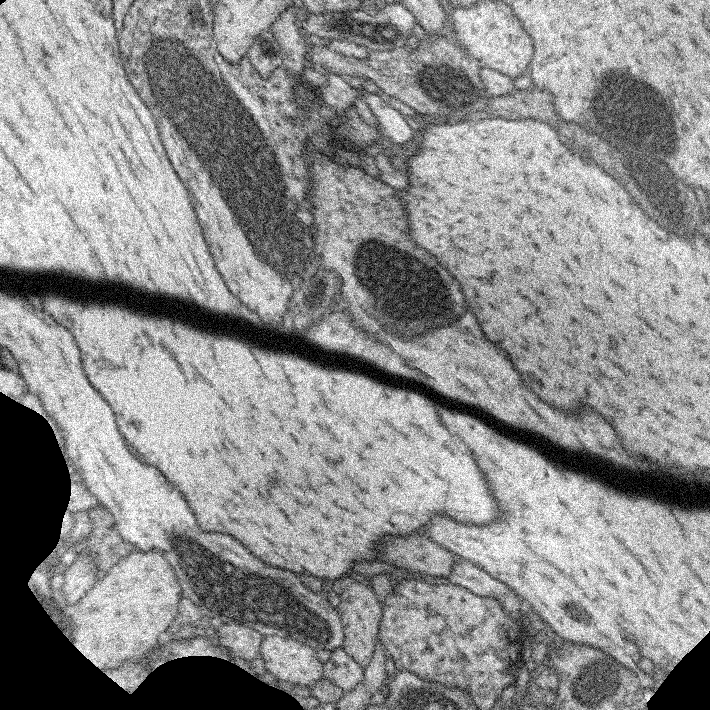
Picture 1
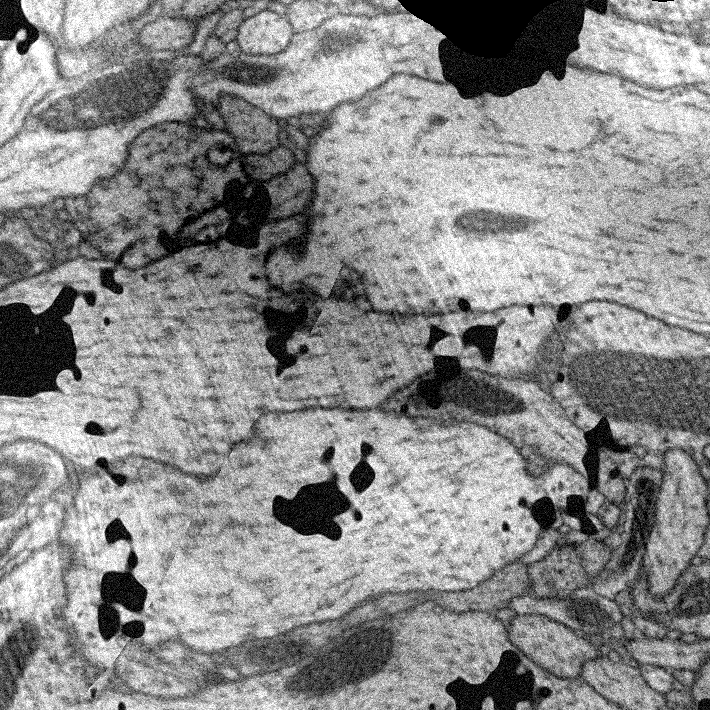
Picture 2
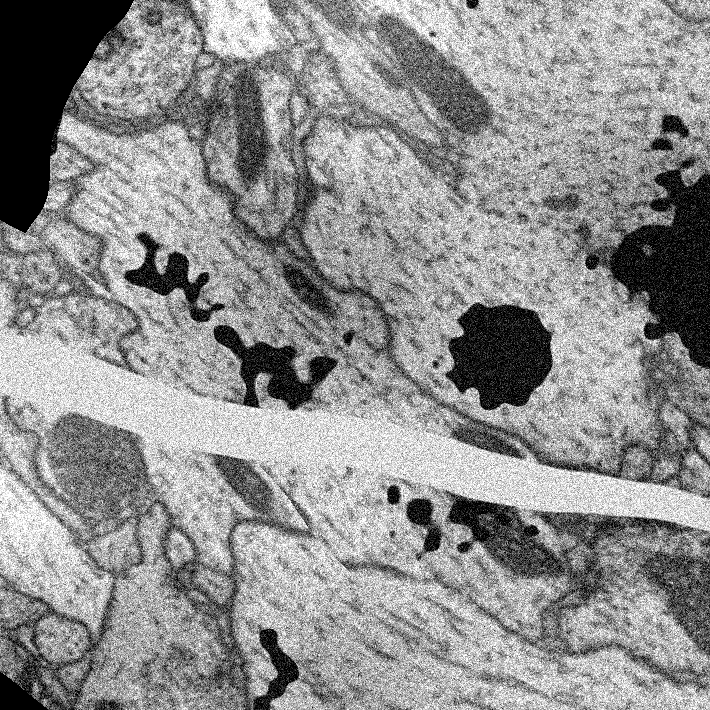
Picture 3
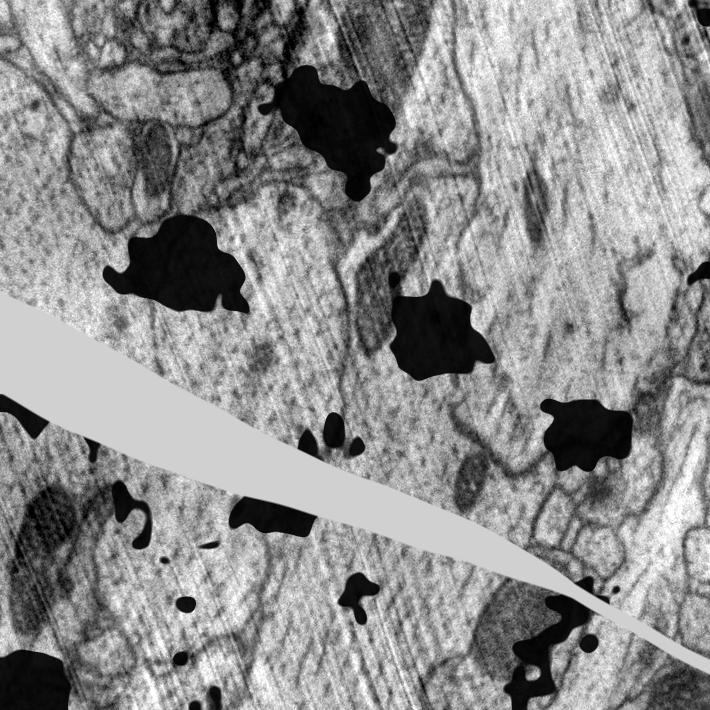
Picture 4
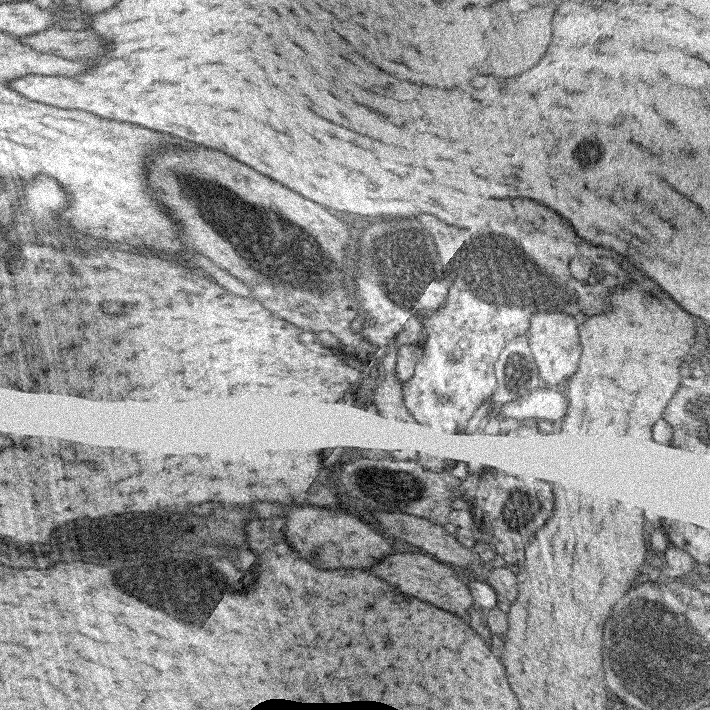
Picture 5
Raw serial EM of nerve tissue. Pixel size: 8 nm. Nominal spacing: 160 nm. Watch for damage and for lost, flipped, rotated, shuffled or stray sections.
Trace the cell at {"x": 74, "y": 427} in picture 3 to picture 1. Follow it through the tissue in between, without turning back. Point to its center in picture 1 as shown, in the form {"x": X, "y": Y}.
{"x": 448, "y": 633}

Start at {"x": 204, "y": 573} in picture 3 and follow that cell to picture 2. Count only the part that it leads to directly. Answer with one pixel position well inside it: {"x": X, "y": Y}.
{"x": 287, "y": 194}

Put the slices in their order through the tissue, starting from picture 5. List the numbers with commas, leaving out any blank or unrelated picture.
5, 1, 2, 4, 3

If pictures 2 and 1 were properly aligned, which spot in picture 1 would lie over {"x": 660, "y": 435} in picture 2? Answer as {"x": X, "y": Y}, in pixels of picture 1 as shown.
{"x": 225, "y": 61}

